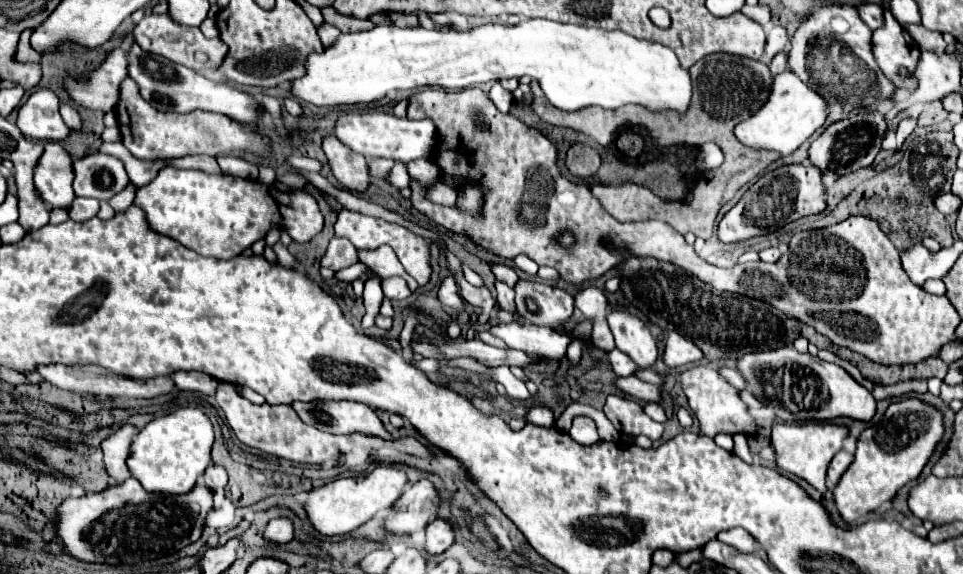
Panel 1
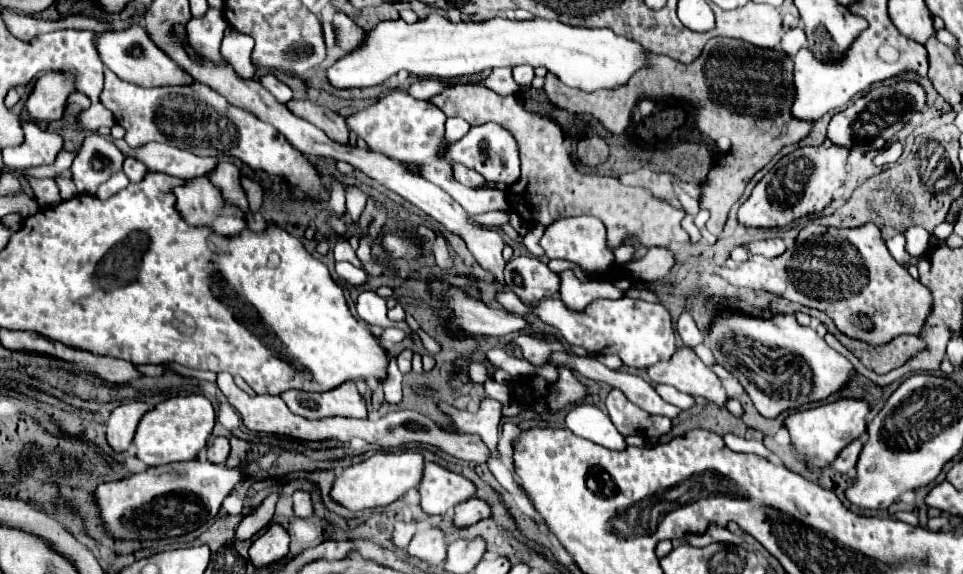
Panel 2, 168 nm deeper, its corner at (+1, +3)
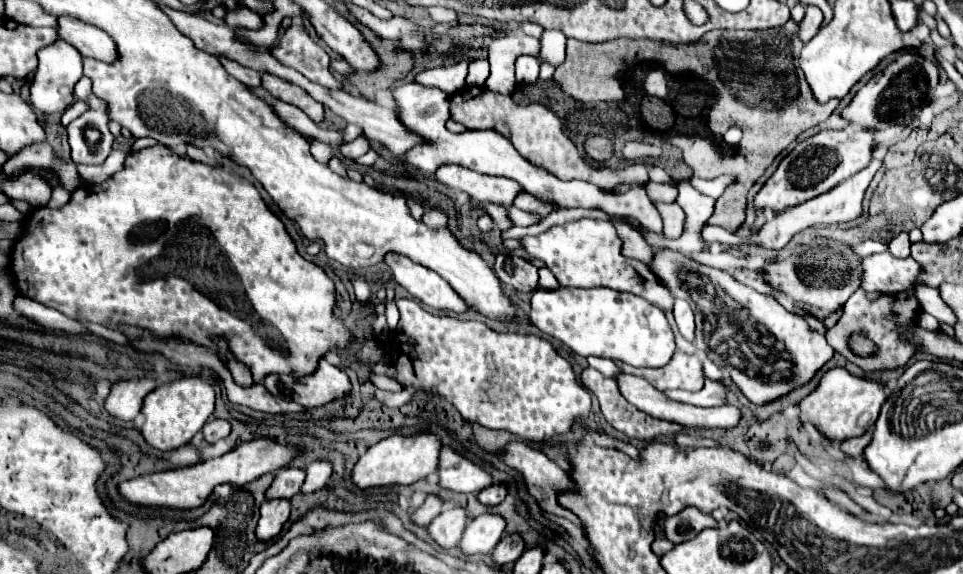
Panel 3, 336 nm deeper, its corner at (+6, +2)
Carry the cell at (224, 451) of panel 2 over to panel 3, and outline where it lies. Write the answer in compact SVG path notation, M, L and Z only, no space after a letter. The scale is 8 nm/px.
M210 418L208 424L202 428L202 432L204 432L204 440L214 444L214 442L218 442L218 440L222 440L222 438L226 438L230 434L230 422Z

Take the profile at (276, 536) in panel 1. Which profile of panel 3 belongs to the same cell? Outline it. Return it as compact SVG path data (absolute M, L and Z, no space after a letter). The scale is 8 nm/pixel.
M312 462L306 468L306 480L302 484L302 494L314 494L314 492L322 490L326 486L330 474L332 474L330 462Z

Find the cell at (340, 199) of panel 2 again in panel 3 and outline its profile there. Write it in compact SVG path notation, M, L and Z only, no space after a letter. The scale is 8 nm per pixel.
M314 140L314 144L310 144L310 152L312 152L312 156L320 162L320 164L328 164L330 160L332 160L332 148L328 146L328 144L324 144L324 142L316 142Z

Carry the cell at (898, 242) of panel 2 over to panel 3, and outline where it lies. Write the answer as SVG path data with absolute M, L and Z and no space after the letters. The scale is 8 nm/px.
M866 240L866 242L860 242L860 244L856 244L856 246L852 246L852 250L858 254L858 256L872 256L872 254L880 254L880 252L884 252L884 250L888 250L888 246L886 244L882 244L882 242L876 242L876 240Z

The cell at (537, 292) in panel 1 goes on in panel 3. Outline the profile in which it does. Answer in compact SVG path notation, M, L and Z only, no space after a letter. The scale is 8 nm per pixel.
M504 252L496 256L496 276L516 292L534 292L538 288L538 268L520 252Z

